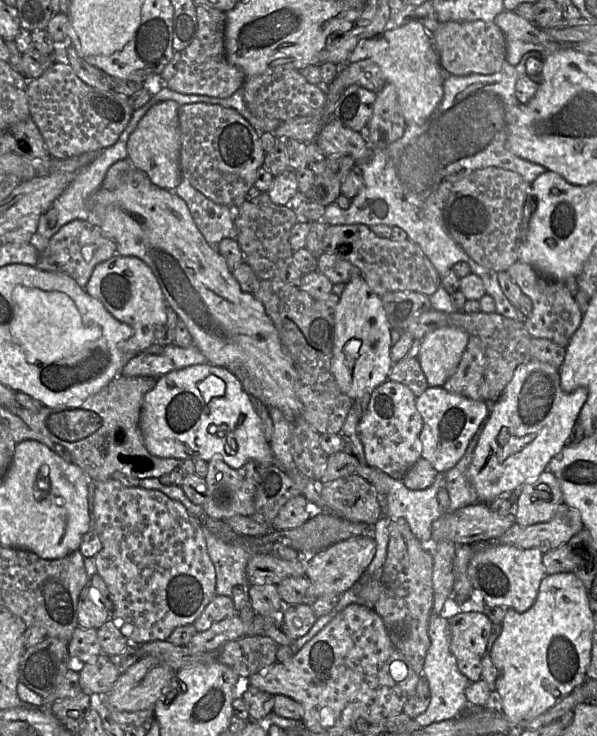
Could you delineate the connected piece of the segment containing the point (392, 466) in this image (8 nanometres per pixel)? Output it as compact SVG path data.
M387 380L371 393L367 410L357 425L357 434L364 447L366 464L396 480L402 480L421 458L420 433L423 419L417 410L416 398L404 384Z

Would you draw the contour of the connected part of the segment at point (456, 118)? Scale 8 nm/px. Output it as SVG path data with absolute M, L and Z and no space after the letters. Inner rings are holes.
M528 52L520 62L513 66L505 61L499 71L492 74L469 74L465 76L446 75L443 85L443 98L431 115L422 124L407 124L404 134L385 149L373 149L370 159L360 165L363 172L364 186L352 199L351 206L344 210L337 202L325 208L322 222L329 225L364 224L397 226L403 229L408 240L416 244L434 266L442 279L457 262L466 262L471 273L479 276L484 284L486 294L495 302L496 313L520 320L518 310L504 295L497 273L475 262L449 235L443 223L445 202L453 186L473 171L487 167L497 167L518 173L527 183L532 183L547 169L539 164L514 155L507 147L510 124L515 120L516 108L520 104L515 96L517 80L526 74Z

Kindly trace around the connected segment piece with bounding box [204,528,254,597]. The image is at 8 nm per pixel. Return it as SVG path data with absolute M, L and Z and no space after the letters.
M205 528L204 538L215 569L216 594L230 597L234 586L249 586L246 567L254 554L239 546L224 542Z

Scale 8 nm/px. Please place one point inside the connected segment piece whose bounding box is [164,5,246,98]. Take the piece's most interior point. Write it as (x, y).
(204, 69)

